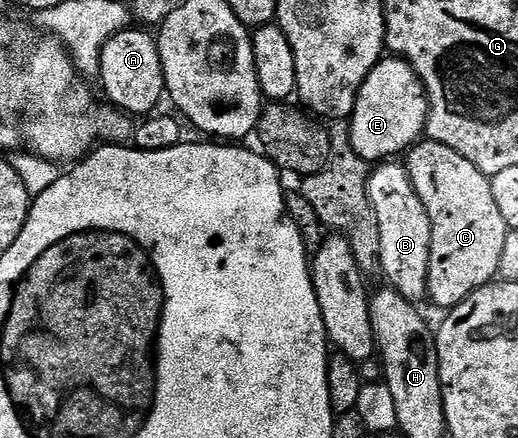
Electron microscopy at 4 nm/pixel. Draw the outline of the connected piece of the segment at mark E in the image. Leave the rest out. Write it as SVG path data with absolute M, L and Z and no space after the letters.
M403 58L391 59L382 59L360 84L350 117L352 148L367 162L399 157L400 151L411 149L421 139L428 122L430 105L416 69Z

